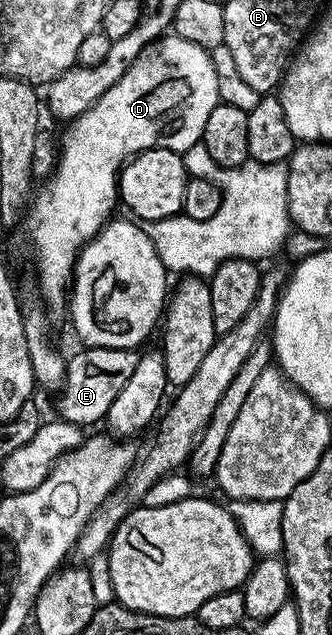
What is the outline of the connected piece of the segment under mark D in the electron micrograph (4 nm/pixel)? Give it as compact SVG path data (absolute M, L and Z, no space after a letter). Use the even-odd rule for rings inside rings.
M170 33L142 51L124 77L120 77L120 81L112 85L112 89L108 89L108 93L104 93L96 105L69 124L66 152L62 160L61 155L57 160L58 168L47 181L46 188L33 196L24 219L30 243L34 246L34 259L38 262L40 295L51 312L67 306L79 251L111 222L115 214L114 206L119 206L118 177L123 166L134 156L153 147L167 147L170 151L184 153L192 145L202 142L204 125L208 125L208 113L212 113L219 102L216 73L208 52L200 45L192 45L192 41L184 41Z

